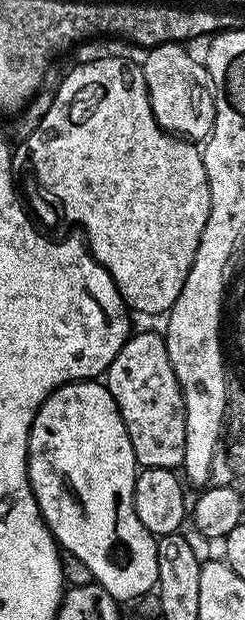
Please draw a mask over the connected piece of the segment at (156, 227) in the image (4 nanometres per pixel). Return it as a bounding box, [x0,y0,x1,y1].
[22,55,210,316]

